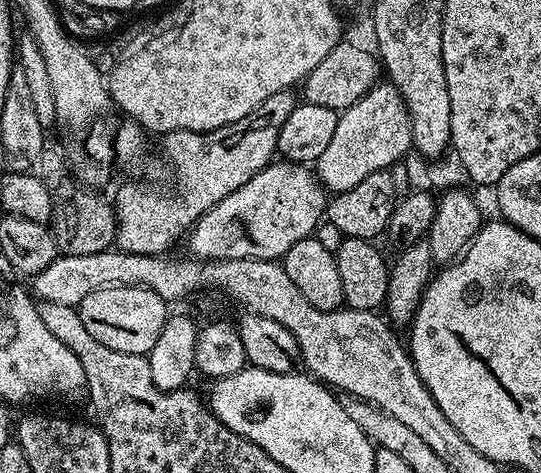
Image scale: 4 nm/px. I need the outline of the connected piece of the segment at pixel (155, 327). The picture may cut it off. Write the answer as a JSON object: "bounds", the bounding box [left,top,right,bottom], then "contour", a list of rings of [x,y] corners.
{"bounds":[79,287,171,355],"contour":[[[107,287],[91,291],[91,295],[87,295],[87,299],[83,299],[79,306],[83,327],[87,327],[91,336],[103,343],[103,347],[111,347],[111,351],[146,355],[158,342],[171,316],[169,309],[170,306],[162,297],[155,295],[155,291],[143,287]]]}

